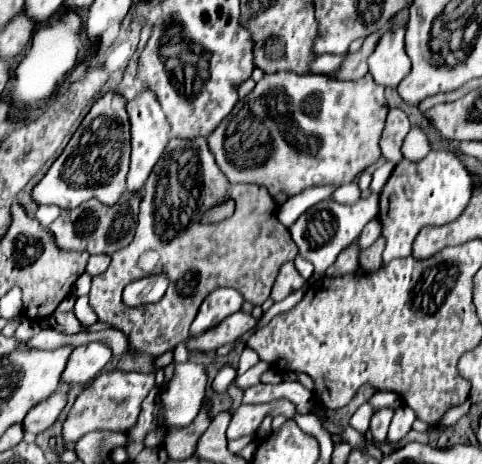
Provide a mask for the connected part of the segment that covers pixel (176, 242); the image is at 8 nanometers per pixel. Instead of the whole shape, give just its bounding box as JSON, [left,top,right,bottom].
[90,138,298,356]

